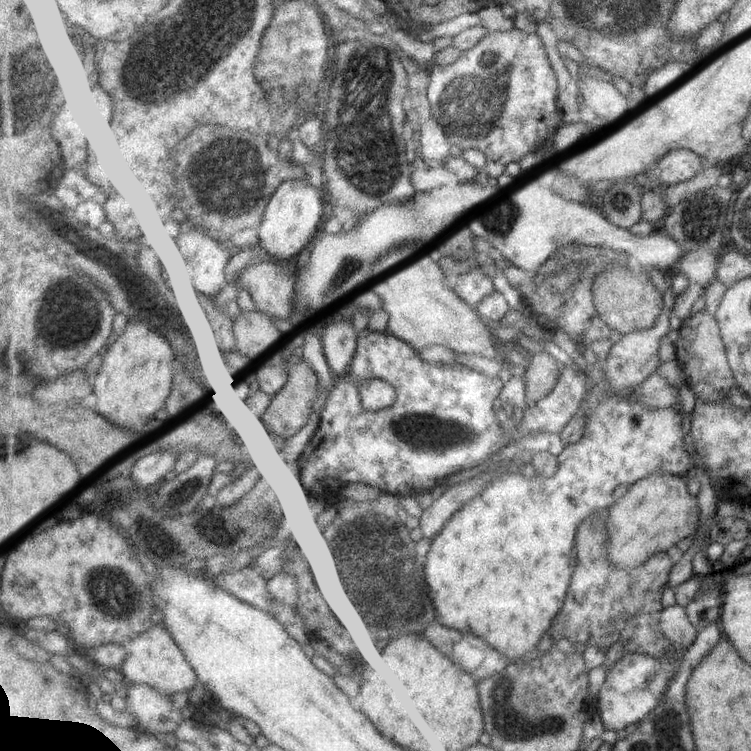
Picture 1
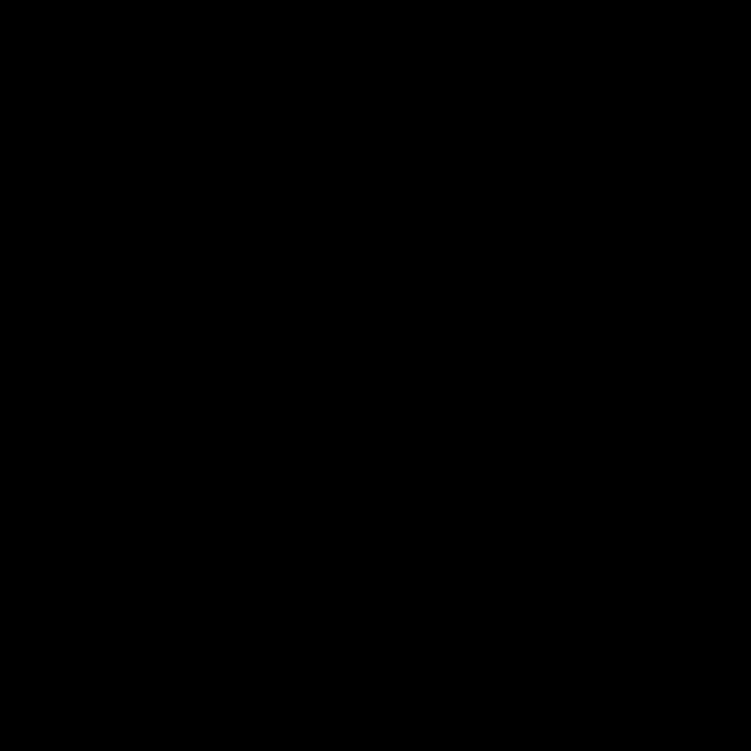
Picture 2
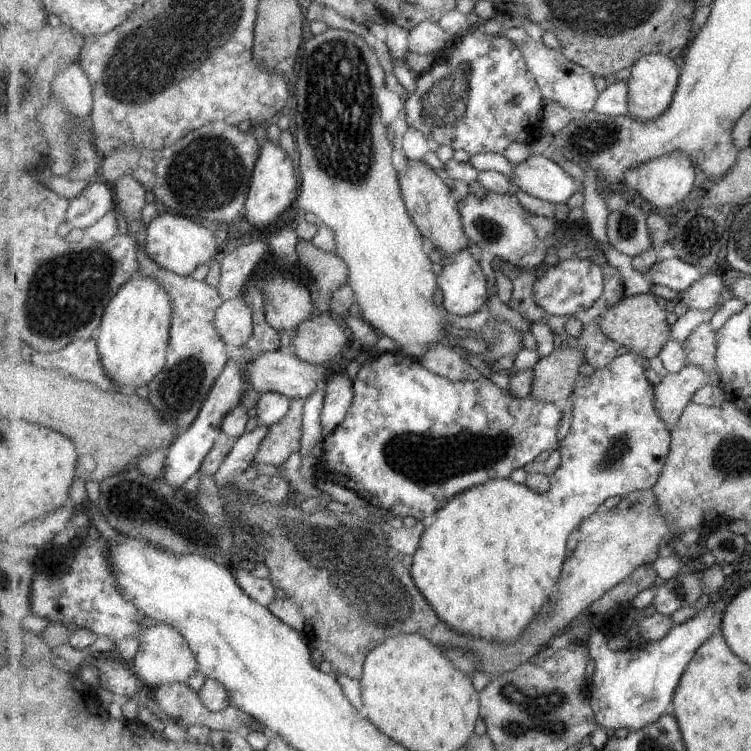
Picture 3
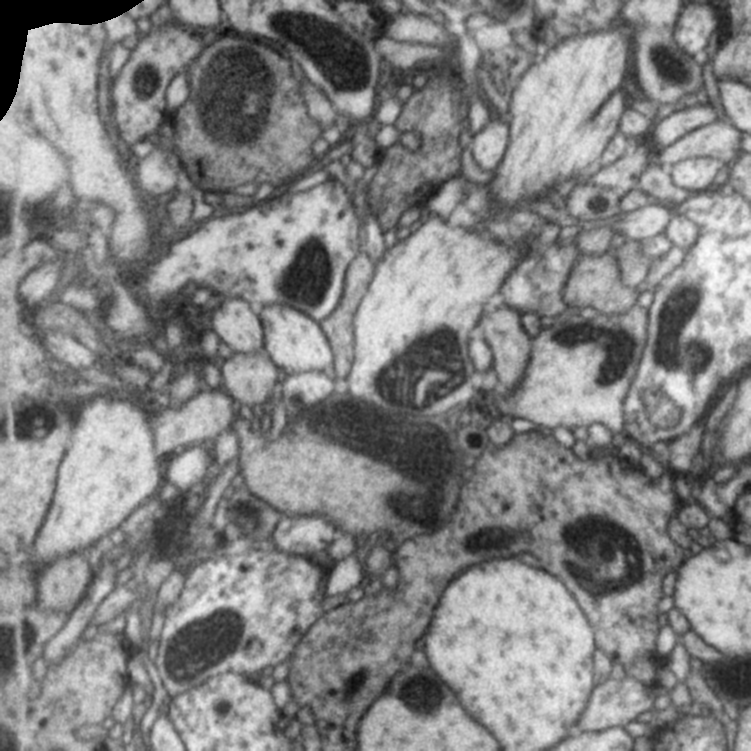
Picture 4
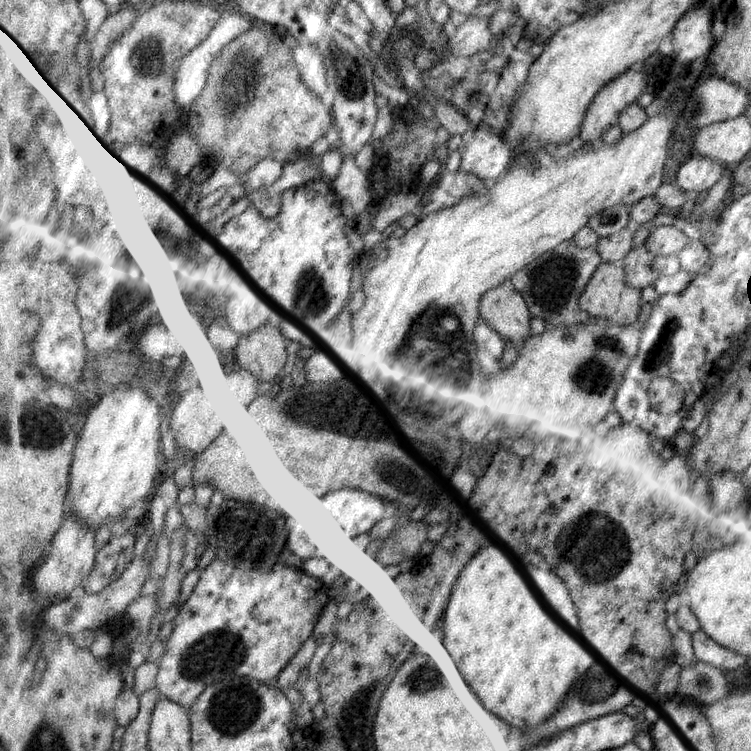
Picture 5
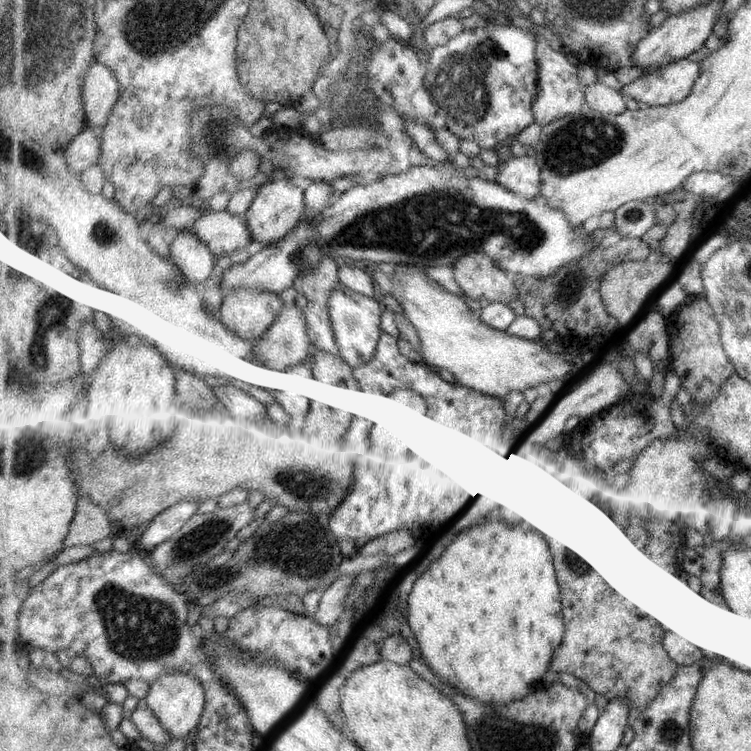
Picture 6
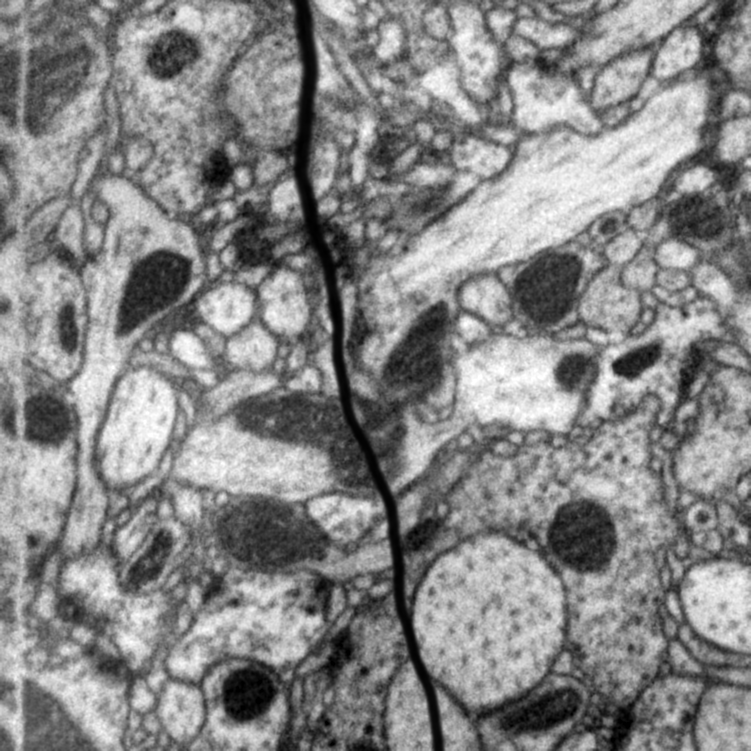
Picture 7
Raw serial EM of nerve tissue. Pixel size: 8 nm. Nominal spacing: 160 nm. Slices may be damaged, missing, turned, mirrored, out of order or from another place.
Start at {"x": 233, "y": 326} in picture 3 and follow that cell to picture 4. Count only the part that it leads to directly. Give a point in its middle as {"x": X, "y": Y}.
{"x": 251, "y": 379}

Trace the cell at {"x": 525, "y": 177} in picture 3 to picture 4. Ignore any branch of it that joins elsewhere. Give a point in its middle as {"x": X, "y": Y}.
{"x": 491, "y": 146}

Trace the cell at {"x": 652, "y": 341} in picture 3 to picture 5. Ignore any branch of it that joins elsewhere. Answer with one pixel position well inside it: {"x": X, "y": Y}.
{"x": 608, "y": 295}

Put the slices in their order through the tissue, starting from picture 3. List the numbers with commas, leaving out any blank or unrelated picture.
3, 1, 6, 7, 5, 4

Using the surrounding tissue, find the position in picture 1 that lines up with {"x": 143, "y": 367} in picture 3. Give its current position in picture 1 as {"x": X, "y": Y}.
{"x": 144, "y": 387}

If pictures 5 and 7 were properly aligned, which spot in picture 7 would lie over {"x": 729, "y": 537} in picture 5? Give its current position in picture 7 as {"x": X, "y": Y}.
{"x": 712, "y": 541}

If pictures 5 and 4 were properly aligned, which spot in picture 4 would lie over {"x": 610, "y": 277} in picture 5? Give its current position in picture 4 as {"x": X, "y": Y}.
{"x": 606, "y": 270}

